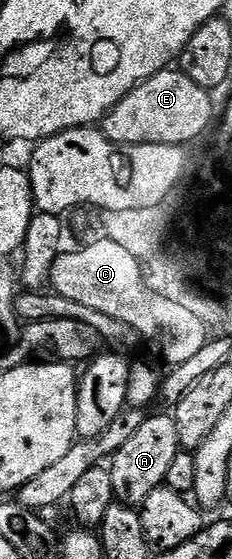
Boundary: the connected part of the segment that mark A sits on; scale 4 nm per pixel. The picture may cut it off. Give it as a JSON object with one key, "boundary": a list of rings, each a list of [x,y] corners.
{"boundary":[[[149,415],[134,437],[122,446],[110,460],[109,472],[114,484],[114,492],[119,501],[138,506],[155,490],[166,482],[166,473],[174,458],[181,451],[178,442],[178,426],[173,415]]]}

